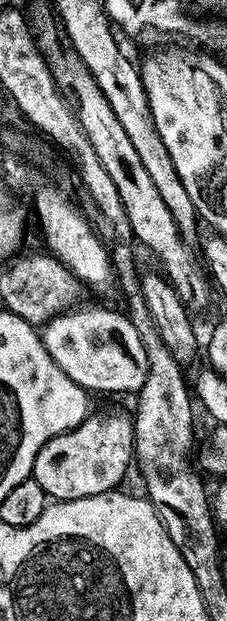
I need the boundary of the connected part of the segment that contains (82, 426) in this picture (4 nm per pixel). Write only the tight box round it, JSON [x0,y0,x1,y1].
[31,415,136,501]

